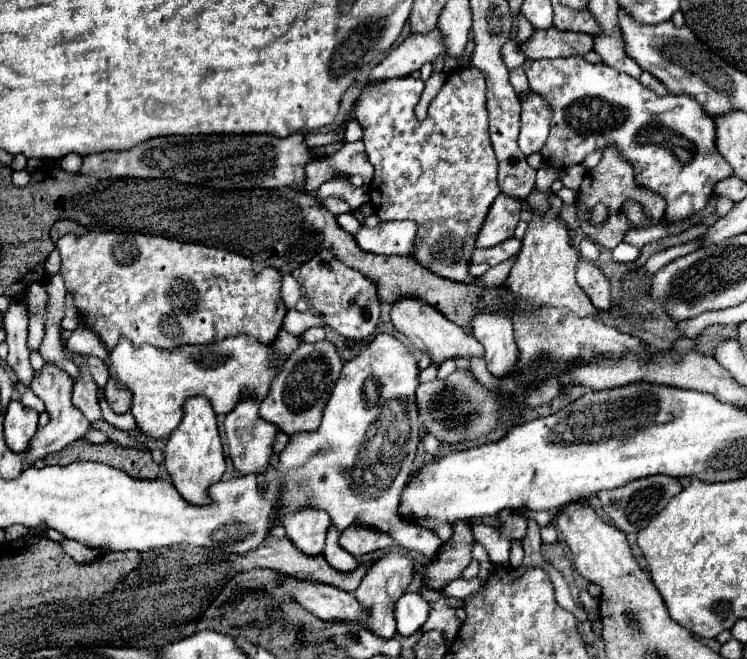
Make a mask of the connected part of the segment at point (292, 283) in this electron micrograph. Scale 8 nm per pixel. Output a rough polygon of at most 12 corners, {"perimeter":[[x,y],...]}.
{"perimeter":[[283,276],[281,298],[287,310],[303,298],[303,290],[293,276]]}

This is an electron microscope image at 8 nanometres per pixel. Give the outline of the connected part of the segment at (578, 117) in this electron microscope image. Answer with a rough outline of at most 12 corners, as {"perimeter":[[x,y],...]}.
{"perimeter":[[583,56],[527,60],[557,170],[619,146],[667,218],[731,166],[693,98]]}

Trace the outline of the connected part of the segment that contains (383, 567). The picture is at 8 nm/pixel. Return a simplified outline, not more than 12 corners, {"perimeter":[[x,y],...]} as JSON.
{"perimeter":[[393,552],[377,560],[355,590],[363,626],[393,638],[391,606],[411,584],[413,562]]}

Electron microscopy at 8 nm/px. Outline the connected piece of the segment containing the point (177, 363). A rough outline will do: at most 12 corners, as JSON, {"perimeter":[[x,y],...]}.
{"perimeter":[[249,336],[207,346],[119,338],[109,378],[139,432],[169,436],[189,396],[261,400],[283,358]]}

